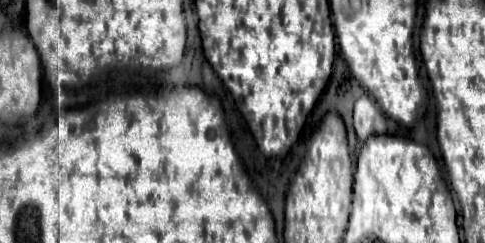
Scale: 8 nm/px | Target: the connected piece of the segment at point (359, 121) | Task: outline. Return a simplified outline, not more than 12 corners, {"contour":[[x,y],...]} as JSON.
{"contour":[[369,95],[355,101],[359,141],[387,131],[385,115]]}

